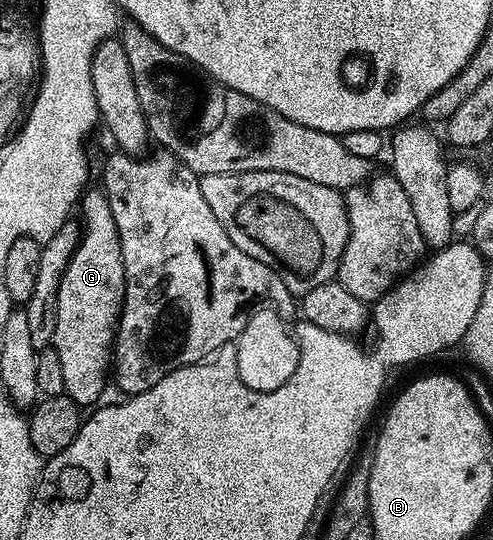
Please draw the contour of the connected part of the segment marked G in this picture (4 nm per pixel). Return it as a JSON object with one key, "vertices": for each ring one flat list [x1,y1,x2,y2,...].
{"vertices":[[102,189,84,190,81,196,81,211,87,218,87,227,82,228,81,238,75,244,75,252,63,271,55,298,55,338,53,346,57,357,61,357,61,369,65,376,65,393,80,408,95,404,101,391,109,383,109,372,113,367,115,332,119,329,119,314,123,311,125,297,125,265,121,257,121,241,117,233,115,218,111,215,107,194]]}

